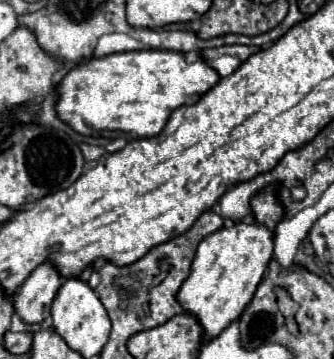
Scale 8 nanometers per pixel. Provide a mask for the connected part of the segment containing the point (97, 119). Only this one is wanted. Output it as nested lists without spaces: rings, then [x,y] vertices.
[[[141,50],[141,52],[117,52],[117,54],[107,54],[107,56],[93,56],[93,58],[87,58],[87,60],[81,60],[79,64],[75,64],[75,66],[63,76],[63,80],[57,84],[57,94],[59,94],[59,98],[57,98],[57,104],[55,104],[55,112],[57,112],[57,116],[59,116],[61,122],[69,124],[75,132],[79,132],[79,134],[83,134],[83,136],[111,136],[111,132],[127,132],[127,134],[131,134],[131,138],[151,138],[151,136],[159,134],[159,132],[165,128],[165,124],[167,124],[167,120],[169,120],[169,116],[171,116],[171,112],[173,112],[175,108],[183,106],[183,104],[193,104],[193,102],[197,102],[197,100],[199,100],[205,92],[209,92],[217,82],[219,82],[219,74],[215,74],[215,70],[211,70],[209,62],[199,60],[199,62],[187,64],[179,52],[169,52],[169,50]]]

